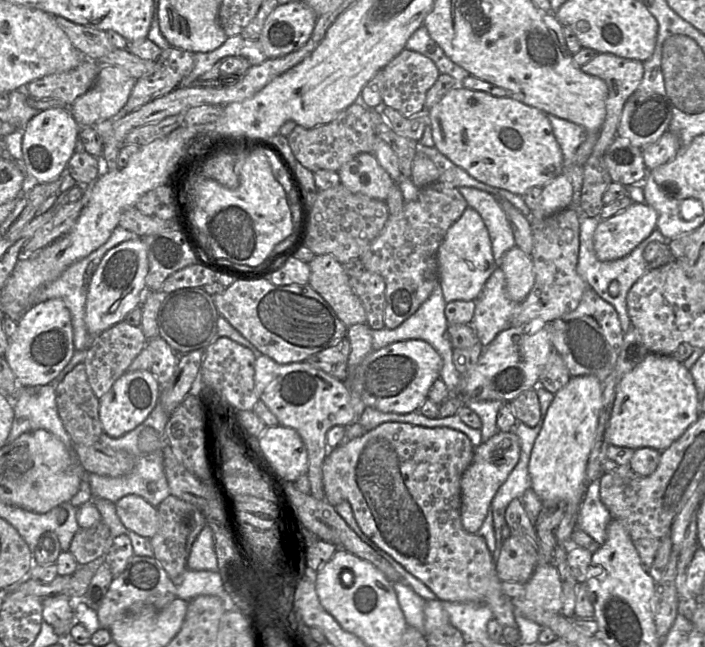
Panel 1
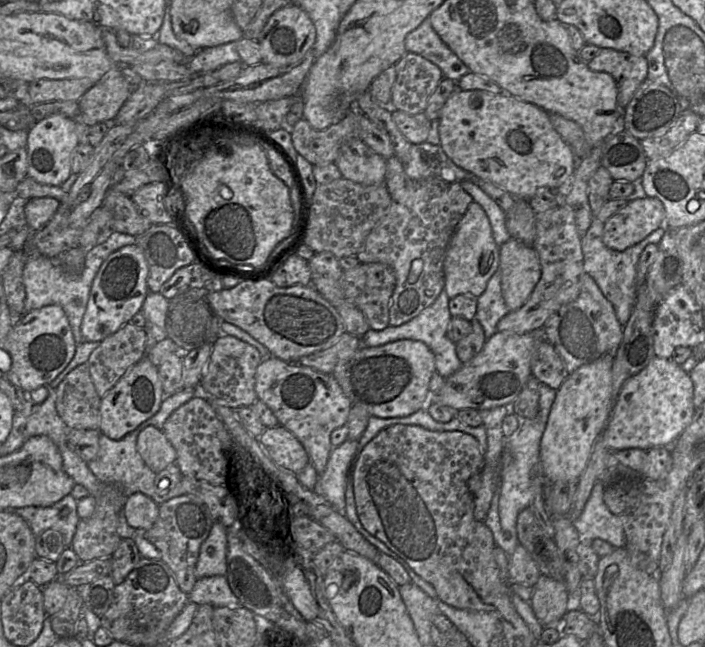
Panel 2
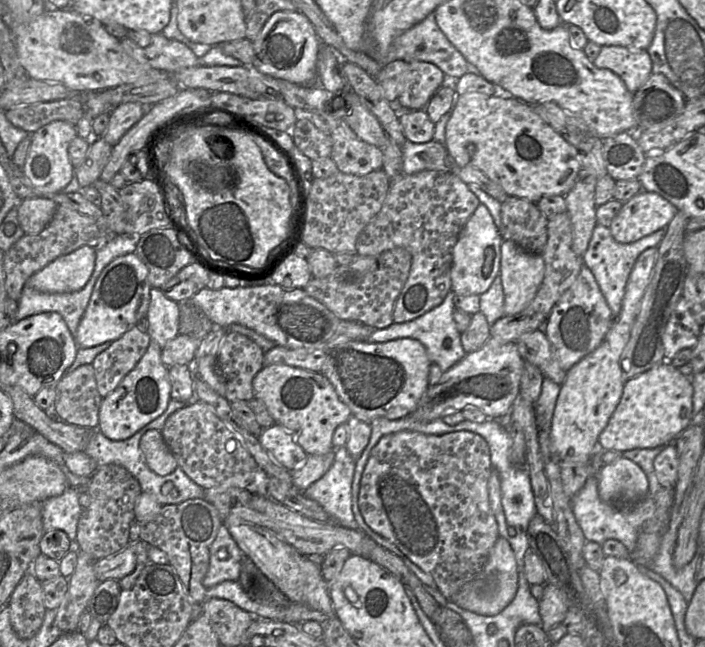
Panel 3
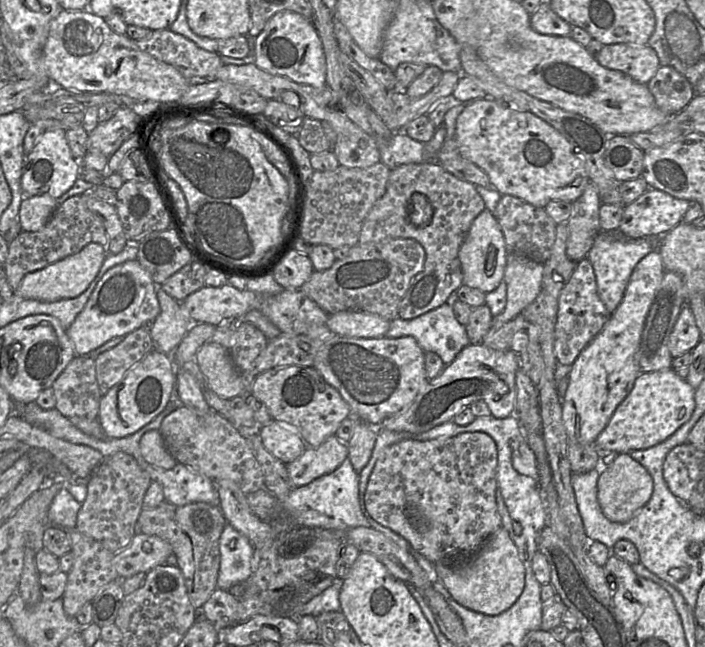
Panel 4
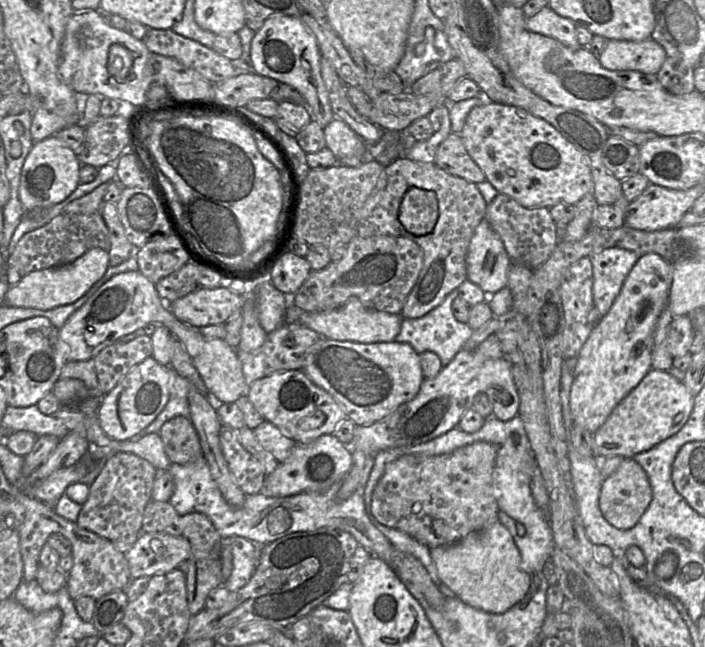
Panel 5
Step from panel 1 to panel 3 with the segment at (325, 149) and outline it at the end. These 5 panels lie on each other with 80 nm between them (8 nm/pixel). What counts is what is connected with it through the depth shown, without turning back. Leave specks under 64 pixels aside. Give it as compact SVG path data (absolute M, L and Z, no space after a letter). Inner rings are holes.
M309 119L297 120L291 135L294 145L310 160L331 156L331 135L320 131Z

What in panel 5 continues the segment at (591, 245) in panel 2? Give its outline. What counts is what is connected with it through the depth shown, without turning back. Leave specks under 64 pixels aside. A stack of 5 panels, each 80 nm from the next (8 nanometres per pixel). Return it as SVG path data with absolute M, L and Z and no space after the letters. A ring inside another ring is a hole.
M617 247L588 256L593 270L593 301L600 320L612 307L628 274L640 257L633 251Z

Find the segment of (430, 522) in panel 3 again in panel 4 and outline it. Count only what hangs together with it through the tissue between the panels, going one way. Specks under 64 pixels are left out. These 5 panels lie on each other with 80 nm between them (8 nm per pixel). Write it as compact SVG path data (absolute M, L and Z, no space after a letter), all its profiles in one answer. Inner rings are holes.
M466 432L449 438L420 441L406 439L384 449L369 477L364 496L369 516L404 538L432 563L461 564L501 529L497 510L497 449L485 433Z

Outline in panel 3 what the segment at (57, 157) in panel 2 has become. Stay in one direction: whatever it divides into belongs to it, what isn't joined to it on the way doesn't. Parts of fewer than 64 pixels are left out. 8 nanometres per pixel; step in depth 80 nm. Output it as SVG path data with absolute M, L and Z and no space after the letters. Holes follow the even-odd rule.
M53 121L31 134L31 145L23 173L36 188L42 191L43 196L62 192L71 182L75 168L70 161L68 148L77 135L76 126L65 121Z

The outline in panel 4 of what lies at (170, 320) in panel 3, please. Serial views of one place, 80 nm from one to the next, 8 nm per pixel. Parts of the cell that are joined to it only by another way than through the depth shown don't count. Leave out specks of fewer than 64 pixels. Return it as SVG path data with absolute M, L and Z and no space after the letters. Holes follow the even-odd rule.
M160 287L156 290L160 313L152 322L150 336L153 349L171 356L192 325L181 302L173 299Z

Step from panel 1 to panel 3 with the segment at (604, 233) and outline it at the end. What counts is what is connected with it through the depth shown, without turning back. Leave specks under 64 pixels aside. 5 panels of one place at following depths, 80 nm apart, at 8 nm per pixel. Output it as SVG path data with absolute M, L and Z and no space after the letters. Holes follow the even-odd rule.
M642 191L624 203L609 229L617 242L632 243L665 229L678 212L659 194Z

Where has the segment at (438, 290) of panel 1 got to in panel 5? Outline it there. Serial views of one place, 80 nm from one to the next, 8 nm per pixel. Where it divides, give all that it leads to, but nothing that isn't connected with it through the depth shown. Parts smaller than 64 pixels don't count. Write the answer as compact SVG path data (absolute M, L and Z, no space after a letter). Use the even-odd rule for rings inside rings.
M455 289L446 296L438 307L426 315L417 319L403 318L400 332L395 341L410 344L418 354L431 351L440 358L443 367L447 366L473 334L473 330L467 323L461 323L453 316L452 302L457 296L458 290Z

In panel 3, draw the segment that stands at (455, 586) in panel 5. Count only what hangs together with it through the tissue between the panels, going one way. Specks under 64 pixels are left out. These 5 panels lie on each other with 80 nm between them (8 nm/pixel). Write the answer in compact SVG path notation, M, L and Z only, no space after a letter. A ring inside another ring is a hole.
M498 537L485 566L484 575L491 576L494 580L494 590L491 594L484 594L480 590L483 579L476 579L466 584L449 600L465 610L484 616L498 615L513 601L518 590L519 573L515 554L506 538Z

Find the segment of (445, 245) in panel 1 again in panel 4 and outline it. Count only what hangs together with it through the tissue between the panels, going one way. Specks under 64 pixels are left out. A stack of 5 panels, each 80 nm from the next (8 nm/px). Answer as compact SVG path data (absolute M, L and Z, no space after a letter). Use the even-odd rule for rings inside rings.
M485 208L472 222L459 249L463 285L476 288L485 294L495 290L503 281L507 254L501 228L492 212Z

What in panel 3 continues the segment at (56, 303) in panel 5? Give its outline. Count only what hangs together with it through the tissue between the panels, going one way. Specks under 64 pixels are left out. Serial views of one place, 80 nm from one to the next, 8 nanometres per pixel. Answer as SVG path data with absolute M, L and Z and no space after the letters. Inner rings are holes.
M88 245L56 258L33 274L27 285L45 293L69 293L81 290L89 281L96 259L96 250Z

